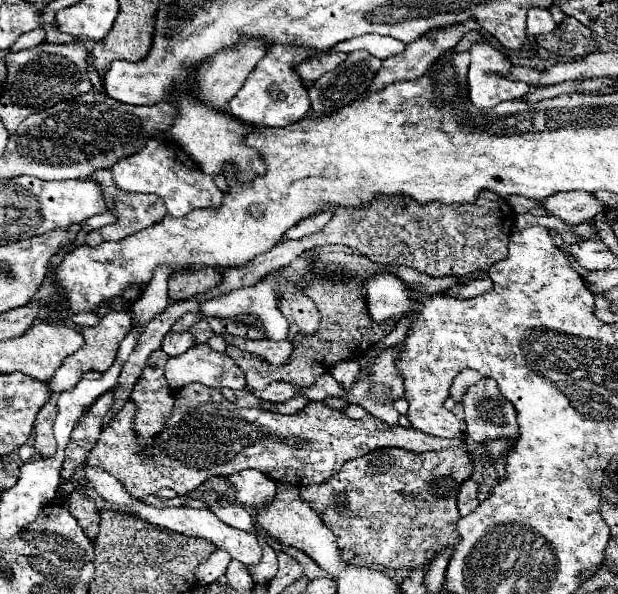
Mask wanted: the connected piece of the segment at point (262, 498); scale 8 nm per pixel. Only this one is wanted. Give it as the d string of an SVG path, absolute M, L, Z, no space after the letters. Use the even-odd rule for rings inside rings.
M247 469L231 475L231 483L237 487L237 501L243 507L265 507L275 499L275 483L259 471ZM255 499L255 501L253 501Z

